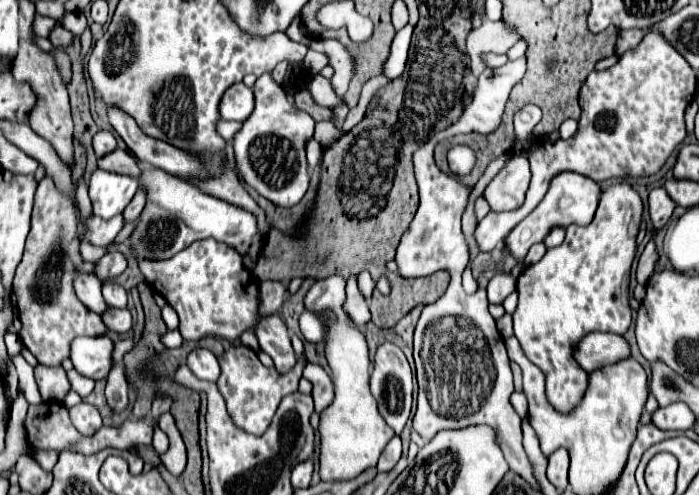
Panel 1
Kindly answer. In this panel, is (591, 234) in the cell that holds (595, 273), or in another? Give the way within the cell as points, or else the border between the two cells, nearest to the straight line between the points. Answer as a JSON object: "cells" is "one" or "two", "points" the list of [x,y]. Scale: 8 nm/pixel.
{"cells":"one","points":[[594,254]]}

